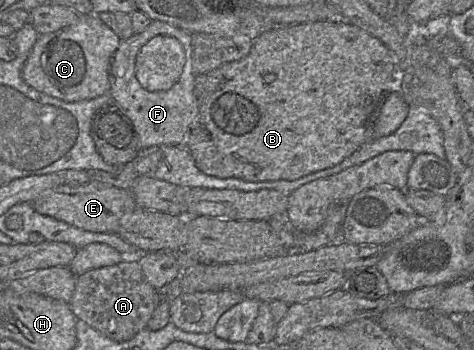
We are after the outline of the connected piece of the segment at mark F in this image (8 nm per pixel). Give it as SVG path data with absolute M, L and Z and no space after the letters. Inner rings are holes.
M155 20L144 32L134 34L120 42L109 62L109 94L131 120L138 135L141 150L159 149L160 146L185 146L187 133L198 113L198 103L194 95L195 77L192 66L191 34L182 29ZM156 36L177 39L185 53L185 64L179 80L169 90L149 92L140 85L135 76L135 62L140 49Z

